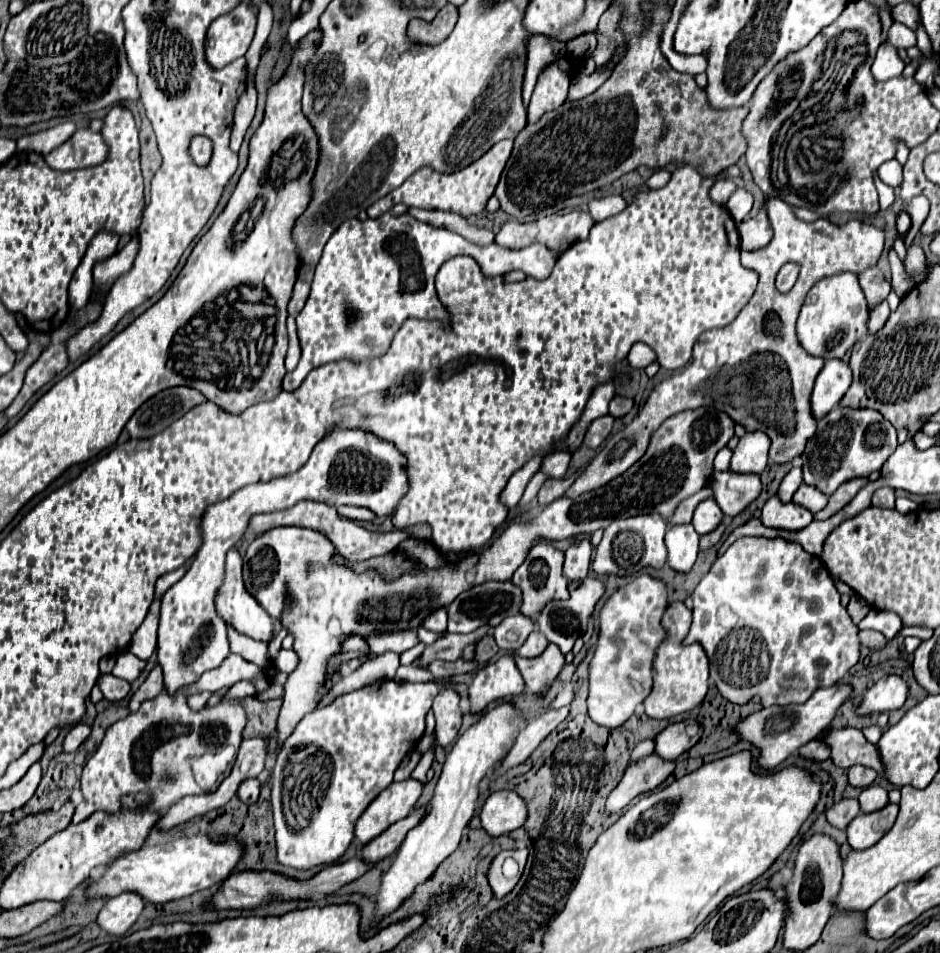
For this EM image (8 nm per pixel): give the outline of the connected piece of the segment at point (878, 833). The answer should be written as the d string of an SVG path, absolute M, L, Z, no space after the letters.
M888 803L884 809L868 813L868 815L860 813L846 827L848 845L854 851L862 851L862 849L872 847L880 837L884 837L888 833L892 823L896 821L896 815L898 815L898 805L894 805L894 803Z

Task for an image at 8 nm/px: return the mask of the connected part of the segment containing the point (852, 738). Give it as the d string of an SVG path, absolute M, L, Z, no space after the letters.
M828 729L822 741L830 747L830 759L836 767L848 769L852 765L872 767L878 775L882 773L882 761L876 753L876 745L868 743L858 729Z

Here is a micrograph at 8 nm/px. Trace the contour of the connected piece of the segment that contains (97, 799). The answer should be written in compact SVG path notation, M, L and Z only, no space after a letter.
M232 653L220 667L203 673L196 683L178 691L176 697L160 693L156 699L144 701L136 713L130 713L126 719L116 721L106 731L98 751L82 769L82 803L76 805L72 823L84 821L94 811L116 813L120 809L120 797L128 793L150 793L150 807L156 811L166 811L186 795L200 795L202 789L194 781L190 759L206 753L208 741L226 741L228 745L234 745L238 749L242 743L246 713L242 701L232 697L200 711L192 711L187 705L187 699L202 688L204 691L218 691L222 687L232 687L242 679L254 679L256 687L260 689L270 685L258 665L246 663L242 657Z

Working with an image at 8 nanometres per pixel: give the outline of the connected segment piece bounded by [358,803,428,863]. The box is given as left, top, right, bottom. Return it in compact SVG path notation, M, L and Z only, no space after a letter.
M428 803L422 805L422 807L416 807L414 813L410 813L410 815L404 817L402 821L396 821L396 823L390 825L380 837L376 837L376 839L370 841L368 845L364 845L364 847L358 851L358 855L360 855L364 861L368 861L368 863L376 863L376 861L380 861L380 859L390 857L390 855L402 845L406 833L408 833L410 829L414 829L414 827L422 821L422 817L424 817L426 813L428 813Z

